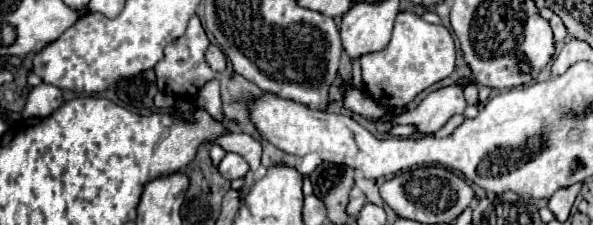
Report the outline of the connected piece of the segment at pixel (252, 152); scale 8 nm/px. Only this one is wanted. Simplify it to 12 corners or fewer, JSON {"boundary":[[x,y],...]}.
{"boundary":[[226,132],[214,140],[226,152],[260,166],[262,146],[248,134]]}

